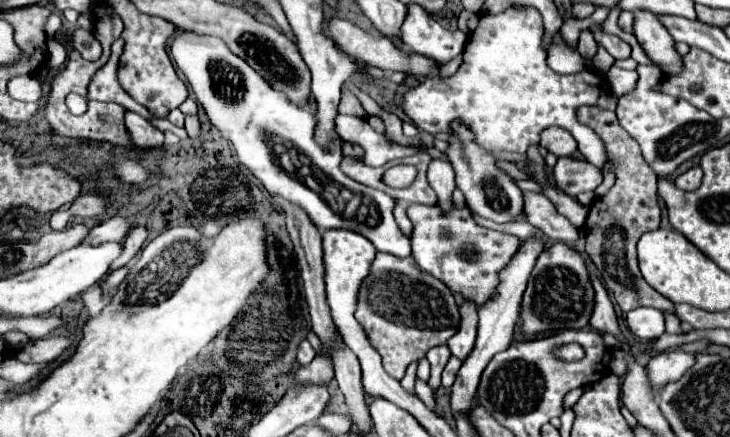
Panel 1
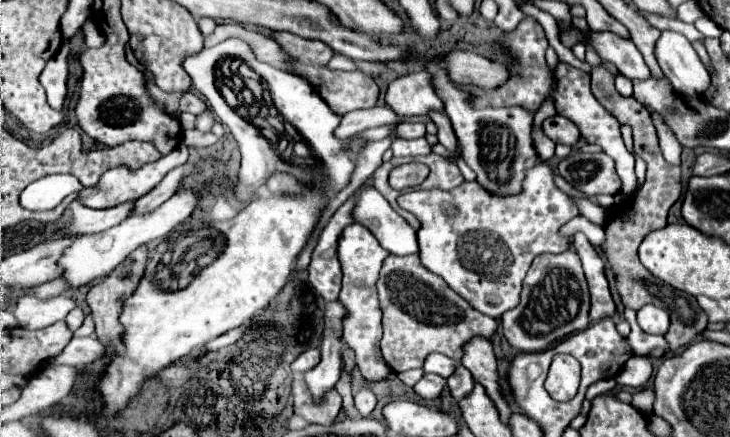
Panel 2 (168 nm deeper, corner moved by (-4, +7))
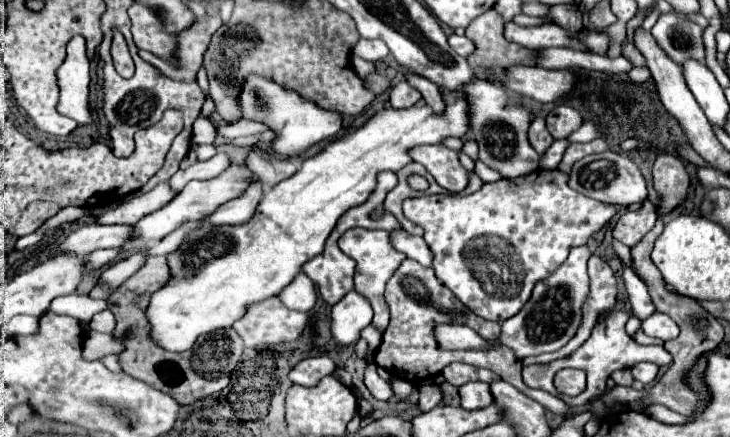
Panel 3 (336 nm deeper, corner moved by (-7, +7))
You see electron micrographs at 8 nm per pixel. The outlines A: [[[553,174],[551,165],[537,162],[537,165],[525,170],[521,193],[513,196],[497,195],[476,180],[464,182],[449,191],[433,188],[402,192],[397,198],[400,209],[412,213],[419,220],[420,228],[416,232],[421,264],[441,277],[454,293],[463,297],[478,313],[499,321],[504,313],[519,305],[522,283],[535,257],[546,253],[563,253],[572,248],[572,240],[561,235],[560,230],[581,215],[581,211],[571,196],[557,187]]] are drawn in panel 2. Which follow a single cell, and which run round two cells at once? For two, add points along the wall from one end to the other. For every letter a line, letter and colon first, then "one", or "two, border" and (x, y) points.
A: one

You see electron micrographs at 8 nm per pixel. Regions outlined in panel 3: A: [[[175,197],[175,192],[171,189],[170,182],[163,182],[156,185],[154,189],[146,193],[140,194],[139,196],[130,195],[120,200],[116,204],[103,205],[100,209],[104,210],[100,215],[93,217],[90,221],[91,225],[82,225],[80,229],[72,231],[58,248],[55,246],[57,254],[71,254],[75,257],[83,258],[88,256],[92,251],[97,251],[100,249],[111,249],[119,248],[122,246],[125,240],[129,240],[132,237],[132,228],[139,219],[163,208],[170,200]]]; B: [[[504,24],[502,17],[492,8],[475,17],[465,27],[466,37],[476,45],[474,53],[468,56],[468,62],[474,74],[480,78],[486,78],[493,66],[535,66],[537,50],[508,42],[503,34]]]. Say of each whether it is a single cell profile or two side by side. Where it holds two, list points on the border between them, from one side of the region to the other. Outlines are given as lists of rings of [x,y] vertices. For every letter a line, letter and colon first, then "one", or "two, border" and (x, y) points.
A: two, border (92, 220), (98, 224), (125, 224), (130, 226)
B: one

